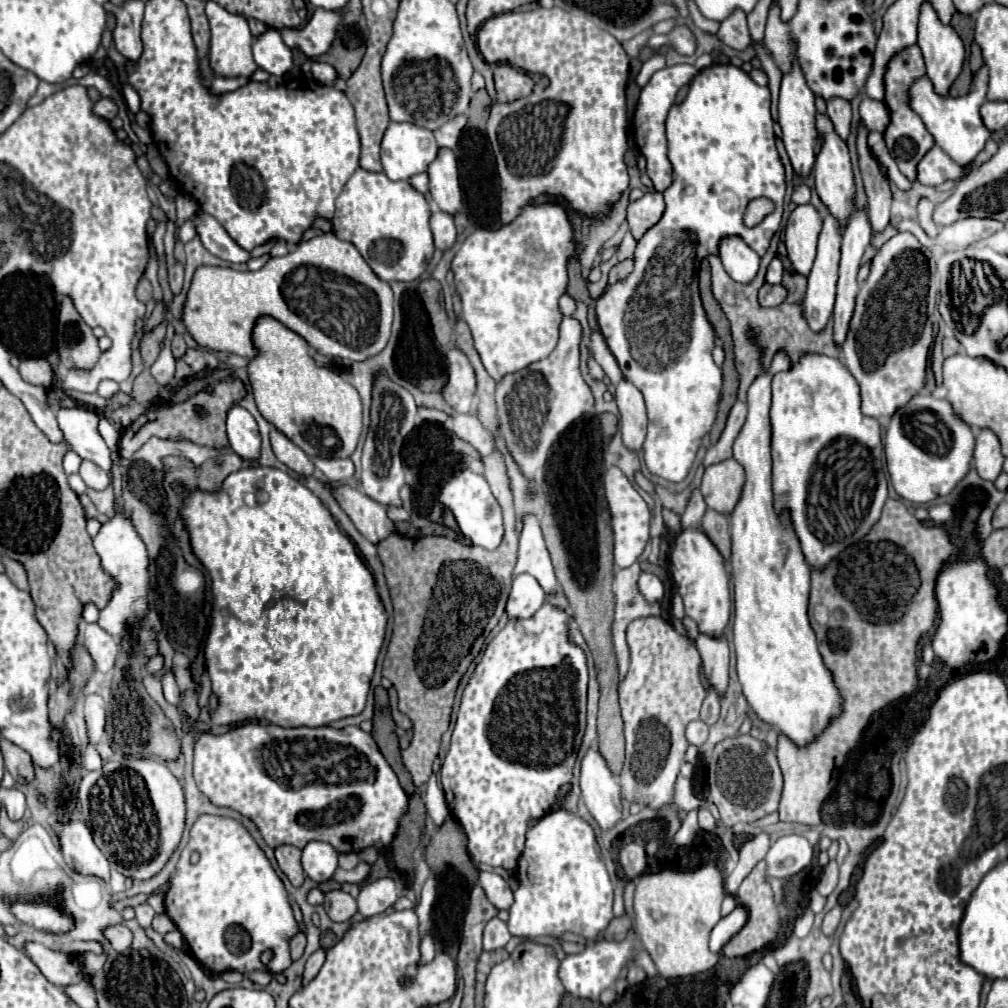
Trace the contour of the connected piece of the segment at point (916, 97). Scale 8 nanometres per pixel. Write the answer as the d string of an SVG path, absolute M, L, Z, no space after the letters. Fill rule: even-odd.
M982 64L980 70L974 72L972 88L966 96L936 94L934 84L928 80L926 74L916 78L908 90L910 108L922 118L926 130L934 136L936 144L960 166L968 166L978 156L978 152L984 150L984 144L990 138L990 132L988 128L984 128L984 122L980 118L980 106L986 102L986 88L988 88L988 68L986 64Z

